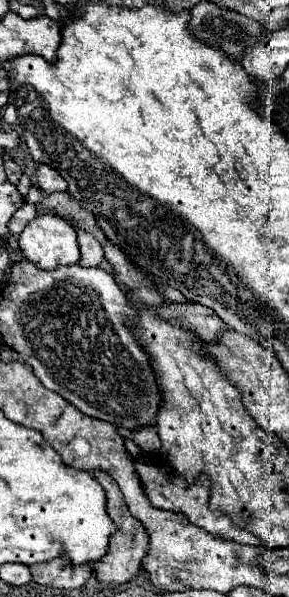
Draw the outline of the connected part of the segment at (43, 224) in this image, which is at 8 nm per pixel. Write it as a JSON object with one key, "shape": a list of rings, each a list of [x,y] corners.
{"shape":[[[45,213],[27,223],[19,235],[23,255],[41,269],[79,263],[77,231],[61,217]]]}

